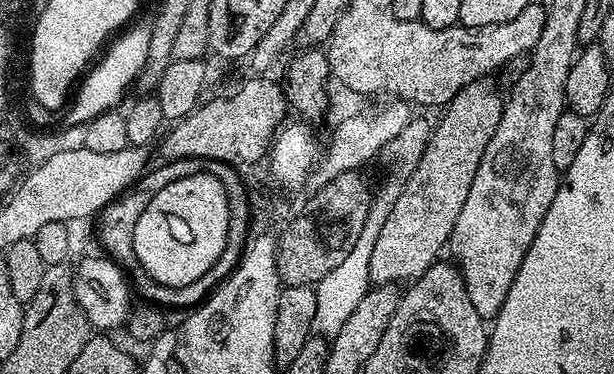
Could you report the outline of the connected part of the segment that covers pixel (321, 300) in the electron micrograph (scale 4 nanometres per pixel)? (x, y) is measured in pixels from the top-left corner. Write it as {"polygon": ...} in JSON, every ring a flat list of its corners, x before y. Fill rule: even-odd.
{"polygon":[[389,181,373,198,372,205,367,209,367,223,363,223,363,231,359,231,359,239,355,239,355,247,349,249,347,259,335,267,335,271,327,271,323,279,317,282,315,288,315,323,313,333,326,339,331,339,347,323,347,318,359,307,363,295,371,288,369,272,371,271,371,251,375,248,375,239,379,239,379,229,387,219,391,207,399,192,398,182]]}

